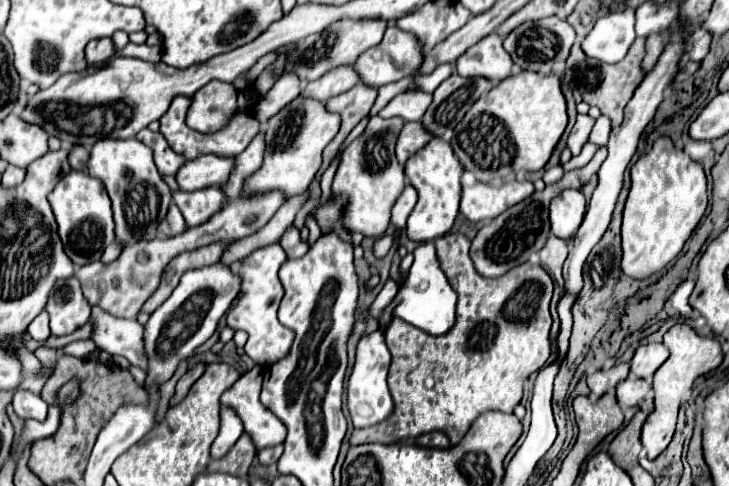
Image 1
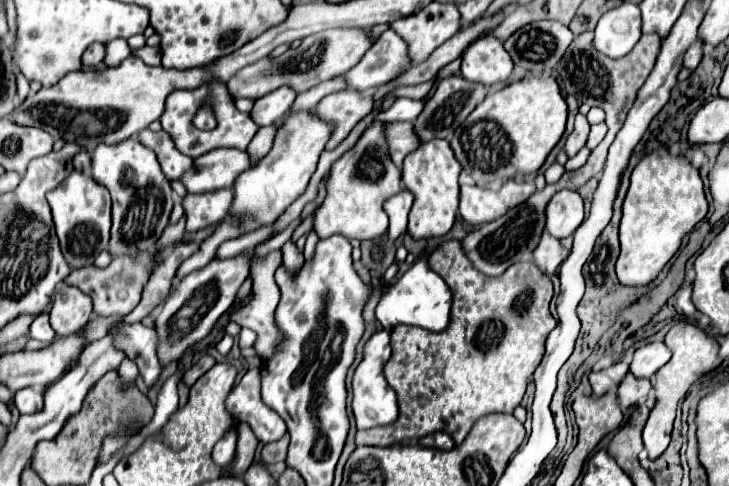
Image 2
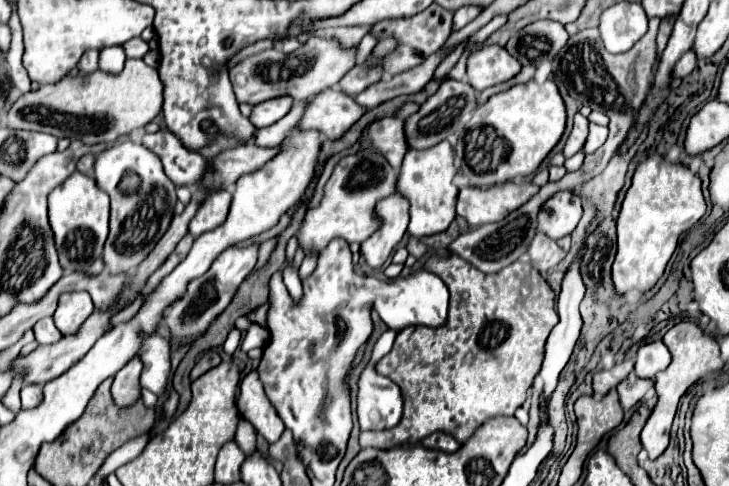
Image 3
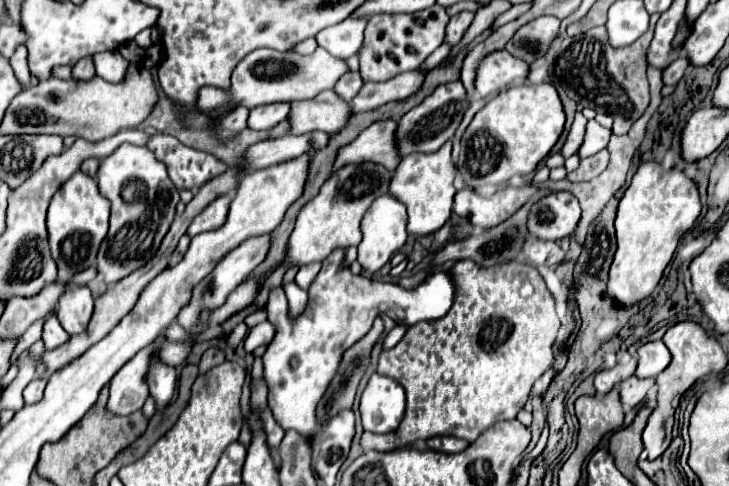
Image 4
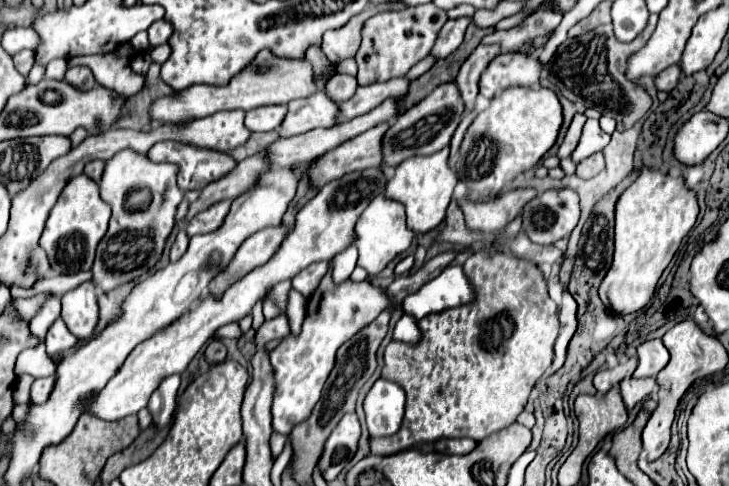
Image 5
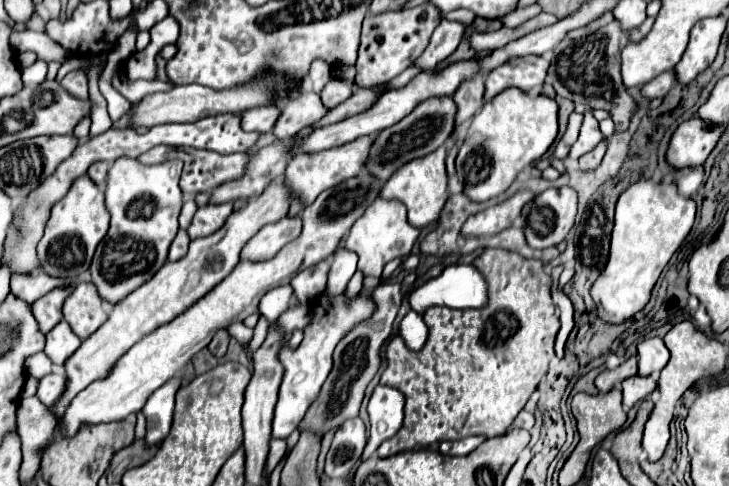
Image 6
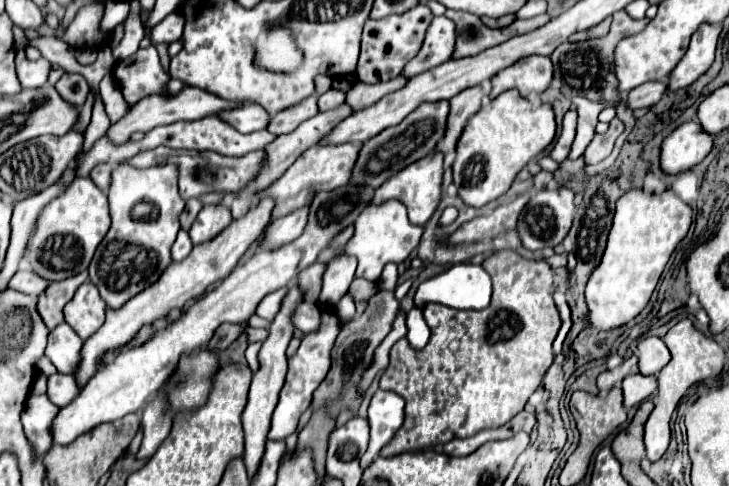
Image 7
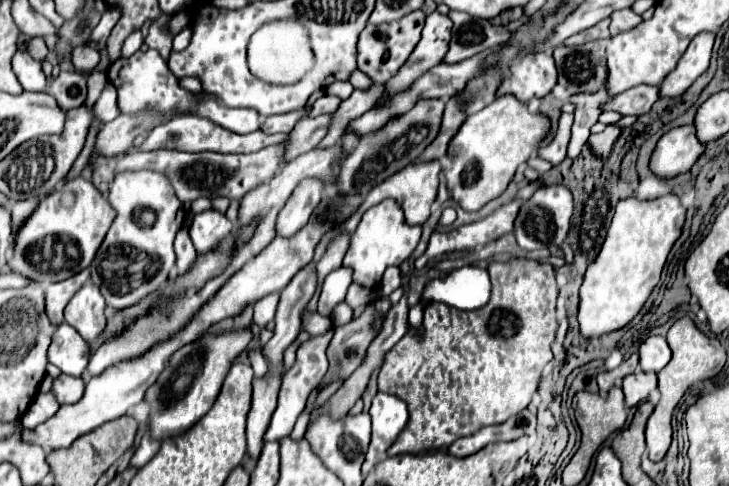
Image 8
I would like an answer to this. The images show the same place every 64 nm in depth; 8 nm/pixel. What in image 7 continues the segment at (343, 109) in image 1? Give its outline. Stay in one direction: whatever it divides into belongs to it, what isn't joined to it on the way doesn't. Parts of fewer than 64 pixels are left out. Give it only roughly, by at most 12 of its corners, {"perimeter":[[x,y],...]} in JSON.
{"perimeter":[[316,96],[274,114],[268,132],[280,136],[318,114]]}

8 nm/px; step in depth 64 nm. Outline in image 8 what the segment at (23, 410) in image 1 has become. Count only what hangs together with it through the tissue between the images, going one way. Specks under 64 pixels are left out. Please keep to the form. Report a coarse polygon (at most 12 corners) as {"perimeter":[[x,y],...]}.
{"perimeter":[[60,374],[52,392],[60,404],[84,394],[84,380]]}

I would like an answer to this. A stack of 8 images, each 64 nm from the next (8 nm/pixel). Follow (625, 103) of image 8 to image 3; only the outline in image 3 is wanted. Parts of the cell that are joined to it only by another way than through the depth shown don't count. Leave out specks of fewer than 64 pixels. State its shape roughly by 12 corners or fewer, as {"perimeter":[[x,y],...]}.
{"perimeter":[[692,50],[672,68],[672,78],[684,78],[694,70],[696,56]]}

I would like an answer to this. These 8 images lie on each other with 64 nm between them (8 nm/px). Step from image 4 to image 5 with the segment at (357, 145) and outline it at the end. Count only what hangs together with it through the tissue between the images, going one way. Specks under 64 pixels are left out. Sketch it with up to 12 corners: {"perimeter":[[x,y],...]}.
{"perimeter":[[386,126],[292,168],[320,190],[344,174],[376,166]]}

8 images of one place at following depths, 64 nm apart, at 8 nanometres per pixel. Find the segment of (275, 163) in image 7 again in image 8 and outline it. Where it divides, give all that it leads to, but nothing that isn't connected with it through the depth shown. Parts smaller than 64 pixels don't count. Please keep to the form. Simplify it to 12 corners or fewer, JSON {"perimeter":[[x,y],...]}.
{"perimeter":[[330,116],[302,118],[294,126],[290,158],[324,138]]}

